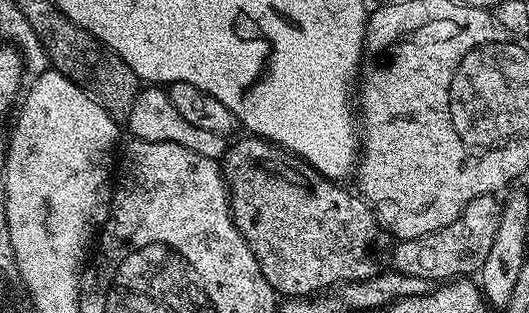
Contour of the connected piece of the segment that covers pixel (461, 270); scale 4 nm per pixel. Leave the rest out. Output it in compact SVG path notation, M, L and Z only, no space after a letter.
M495 195L473 197L469 205L445 229L422 235L416 239L400 239L394 245L394 270L409 277L421 277L432 281L454 281L460 277L474 276L485 265L493 237L497 237L497 225L501 203Z

